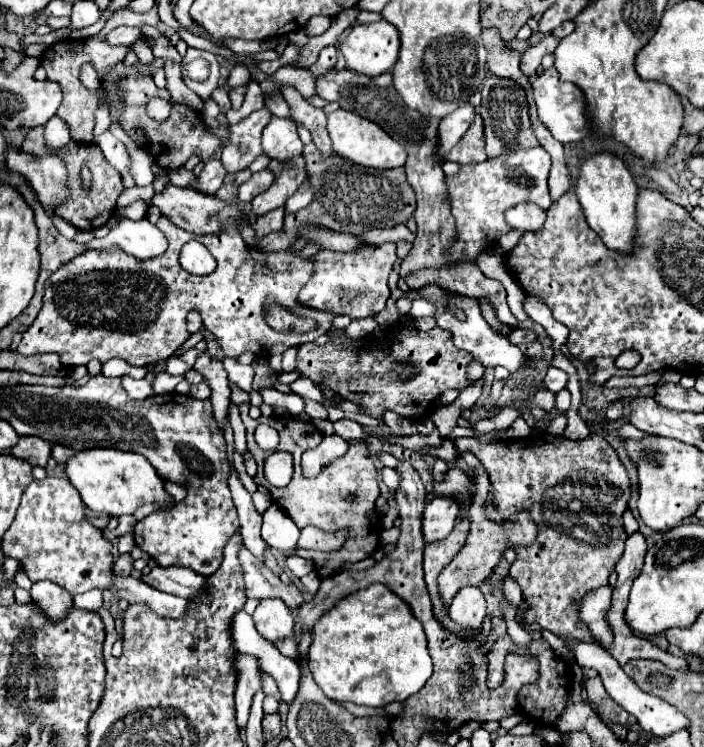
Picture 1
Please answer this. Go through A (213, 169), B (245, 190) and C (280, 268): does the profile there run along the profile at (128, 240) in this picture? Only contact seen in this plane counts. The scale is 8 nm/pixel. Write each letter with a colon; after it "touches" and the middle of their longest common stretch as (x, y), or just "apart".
A: apart
B: apart
C: touches (131, 254)

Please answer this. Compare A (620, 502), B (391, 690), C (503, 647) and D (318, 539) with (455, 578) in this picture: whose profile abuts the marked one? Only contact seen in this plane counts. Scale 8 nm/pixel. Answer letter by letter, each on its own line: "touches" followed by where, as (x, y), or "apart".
A: touches (531, 521)
B: apart
C: apart
D: apart

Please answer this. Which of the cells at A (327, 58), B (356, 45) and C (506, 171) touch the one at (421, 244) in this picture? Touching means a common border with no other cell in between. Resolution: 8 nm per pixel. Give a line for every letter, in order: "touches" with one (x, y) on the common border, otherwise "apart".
A: touches (325, 72)
B: touches (364, 75)
C: touches (452, 220)

